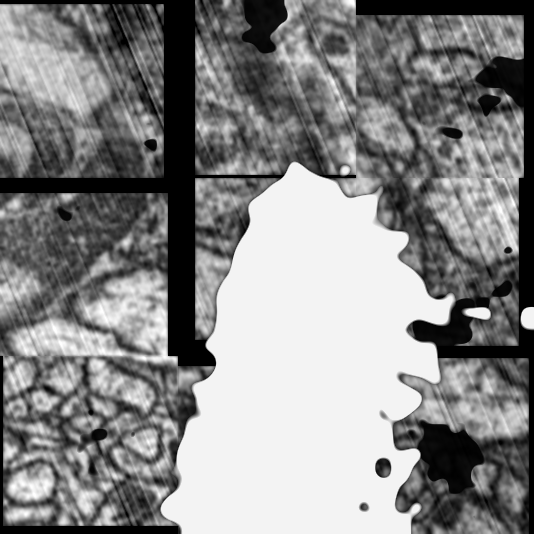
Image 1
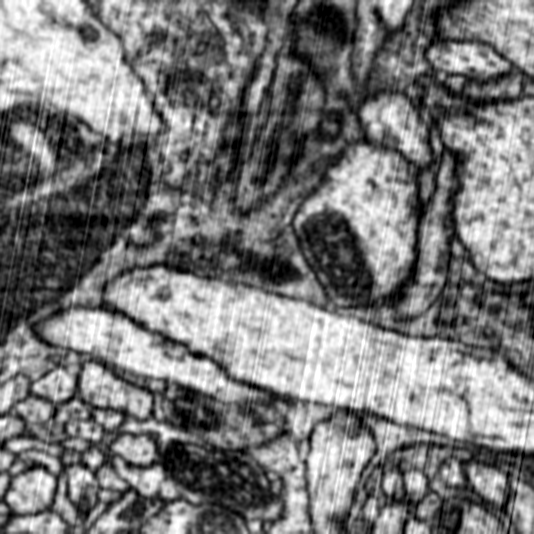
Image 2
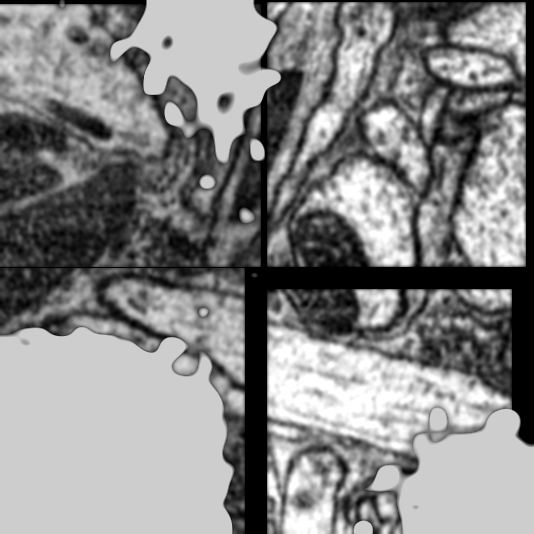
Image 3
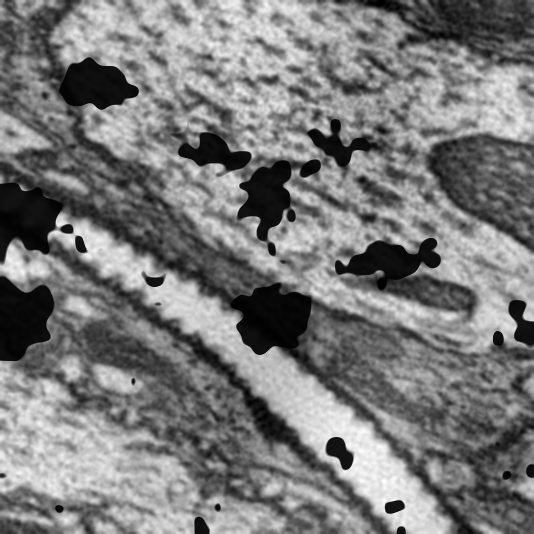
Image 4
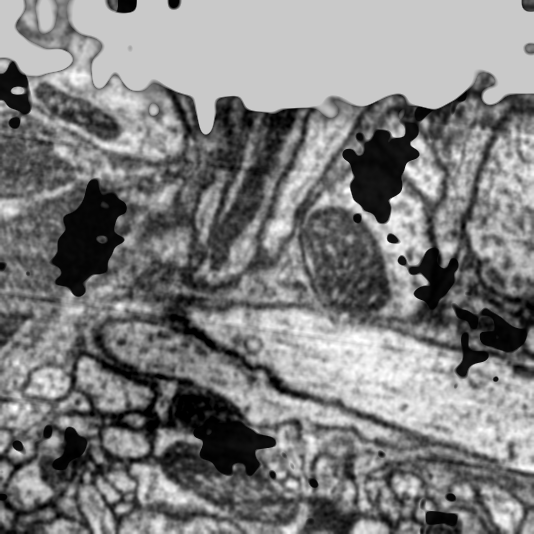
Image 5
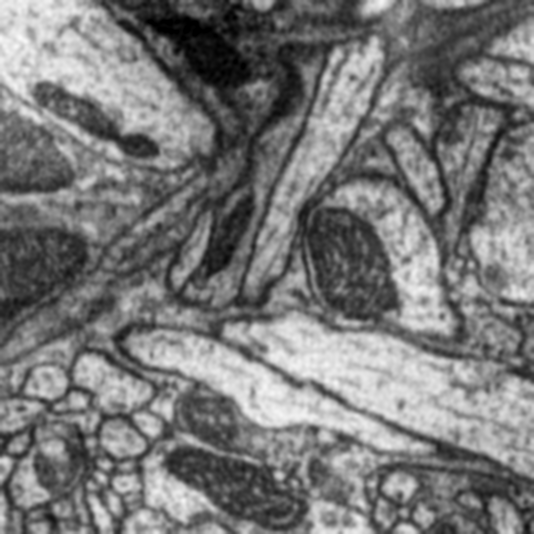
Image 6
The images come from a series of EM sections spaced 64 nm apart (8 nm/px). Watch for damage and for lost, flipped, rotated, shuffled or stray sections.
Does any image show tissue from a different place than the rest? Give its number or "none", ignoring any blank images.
4

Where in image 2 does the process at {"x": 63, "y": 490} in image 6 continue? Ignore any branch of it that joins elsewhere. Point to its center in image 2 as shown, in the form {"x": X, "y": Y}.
{"x": 31, "y": 493}

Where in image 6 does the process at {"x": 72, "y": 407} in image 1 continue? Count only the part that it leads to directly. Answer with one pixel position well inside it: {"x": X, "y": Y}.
{"x": 77, "y": 400}

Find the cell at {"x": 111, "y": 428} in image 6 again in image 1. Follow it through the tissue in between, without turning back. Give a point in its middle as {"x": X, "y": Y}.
{"x": 146, "y": 442}

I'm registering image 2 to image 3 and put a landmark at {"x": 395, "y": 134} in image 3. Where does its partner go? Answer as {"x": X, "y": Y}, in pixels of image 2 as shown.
{"x": 403, "y": 133}

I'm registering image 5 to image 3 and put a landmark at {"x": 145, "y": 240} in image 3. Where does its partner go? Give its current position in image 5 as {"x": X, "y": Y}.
{"x": 152, "y": 236}

